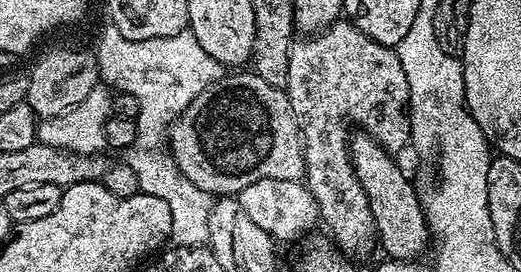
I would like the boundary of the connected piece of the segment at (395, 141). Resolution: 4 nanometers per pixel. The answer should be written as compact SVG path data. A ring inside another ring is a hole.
M348 20L332 22L320 34L294 41L287 84L283 89L289 95L291 112L301 133L305 153L303 182L309 187L309 194L315 200L320 221L323 226L325 222L332 241L342 252L352 254L351 252L359 251L364 245L374 245L375 227L371 204L367 200L367 192L361 187L353 171L347 135L350 133L349 126L357 126L353 128L368 134L373 141L390 152L398 152L410 141L409 89L396 49L371 40L371 36L359 32L359 28L355 28Z

